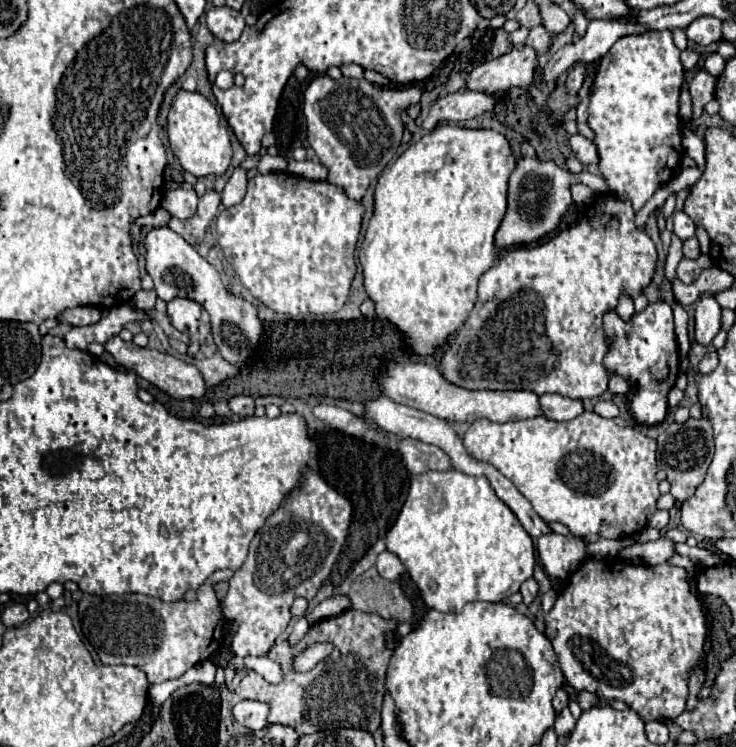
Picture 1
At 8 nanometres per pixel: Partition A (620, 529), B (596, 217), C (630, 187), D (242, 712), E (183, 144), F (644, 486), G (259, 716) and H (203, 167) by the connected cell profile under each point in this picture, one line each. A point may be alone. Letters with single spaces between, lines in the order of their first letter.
A F
B
C
D G
E H

